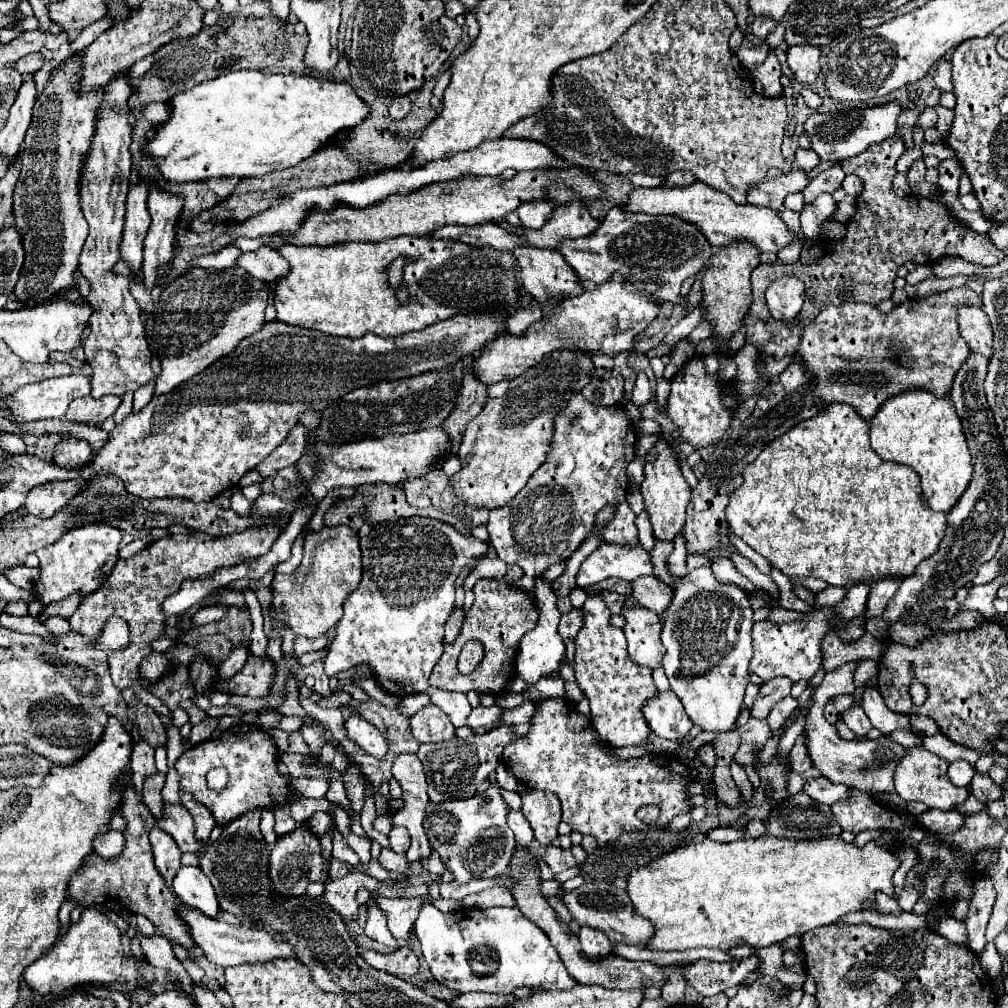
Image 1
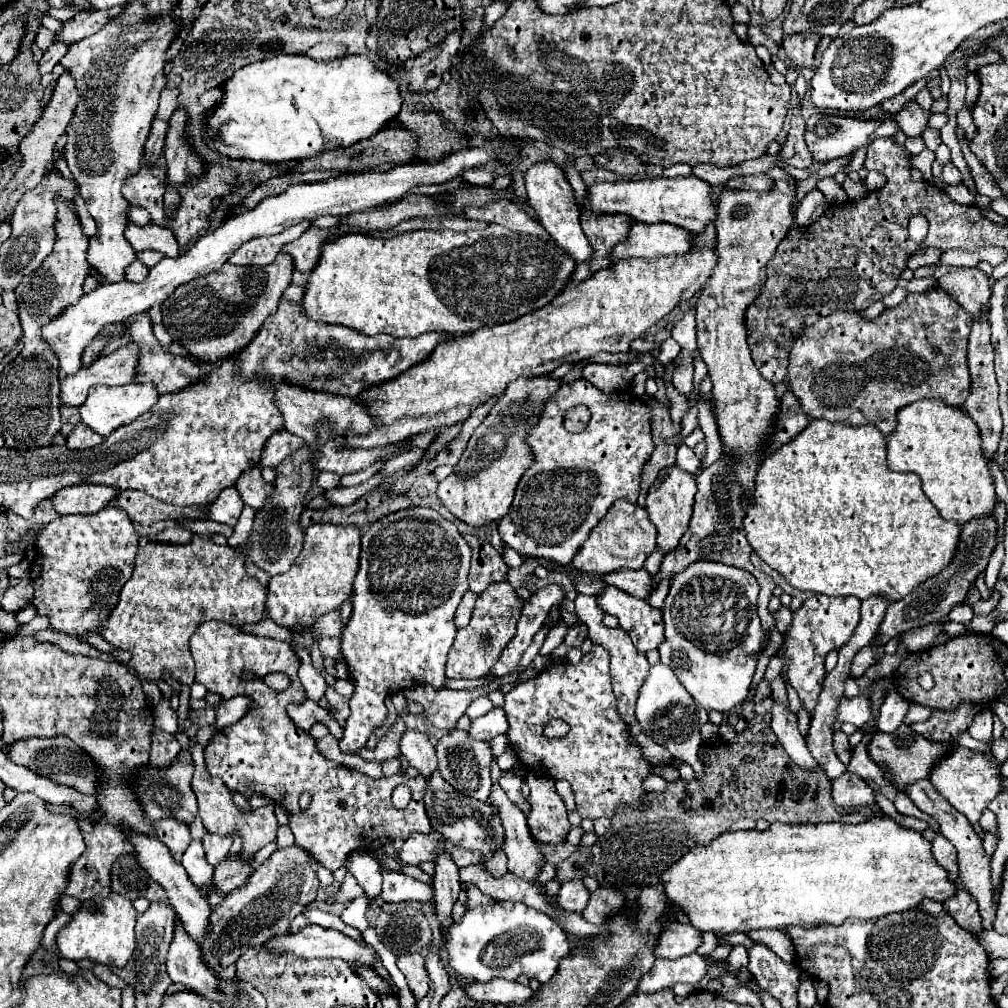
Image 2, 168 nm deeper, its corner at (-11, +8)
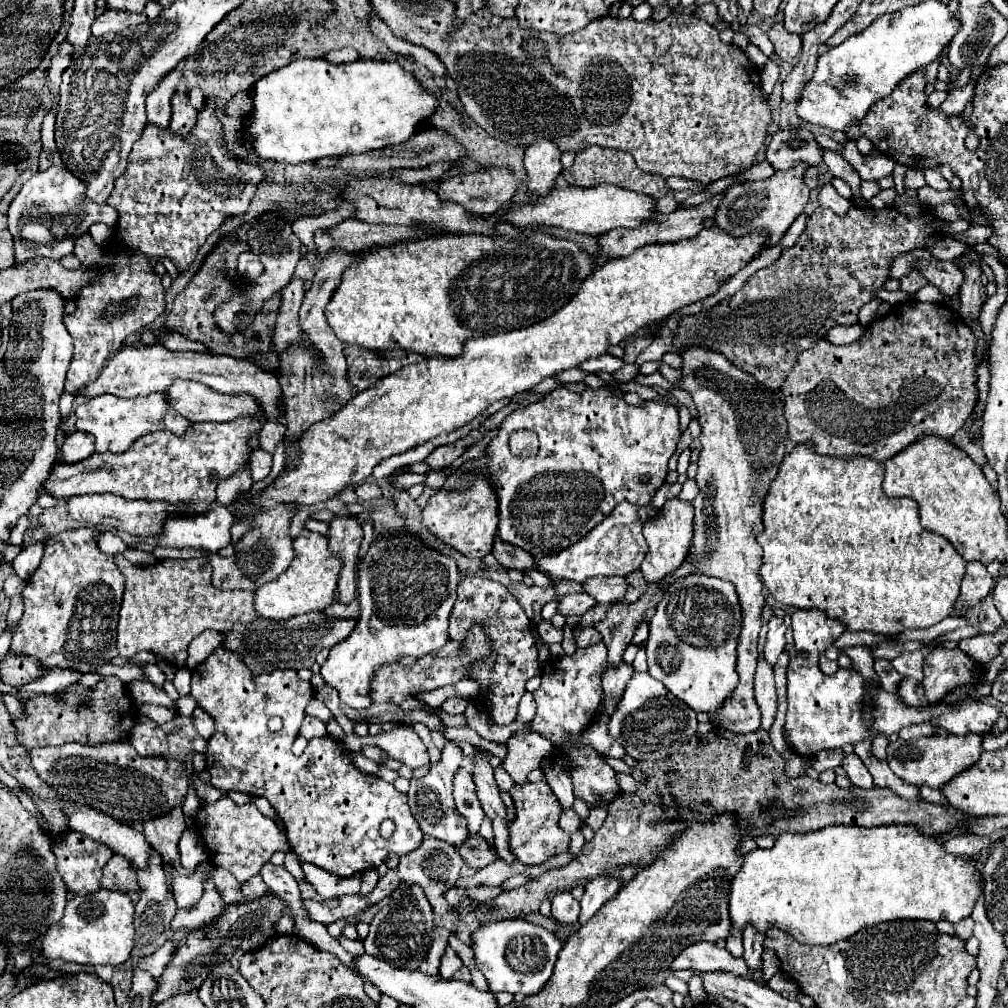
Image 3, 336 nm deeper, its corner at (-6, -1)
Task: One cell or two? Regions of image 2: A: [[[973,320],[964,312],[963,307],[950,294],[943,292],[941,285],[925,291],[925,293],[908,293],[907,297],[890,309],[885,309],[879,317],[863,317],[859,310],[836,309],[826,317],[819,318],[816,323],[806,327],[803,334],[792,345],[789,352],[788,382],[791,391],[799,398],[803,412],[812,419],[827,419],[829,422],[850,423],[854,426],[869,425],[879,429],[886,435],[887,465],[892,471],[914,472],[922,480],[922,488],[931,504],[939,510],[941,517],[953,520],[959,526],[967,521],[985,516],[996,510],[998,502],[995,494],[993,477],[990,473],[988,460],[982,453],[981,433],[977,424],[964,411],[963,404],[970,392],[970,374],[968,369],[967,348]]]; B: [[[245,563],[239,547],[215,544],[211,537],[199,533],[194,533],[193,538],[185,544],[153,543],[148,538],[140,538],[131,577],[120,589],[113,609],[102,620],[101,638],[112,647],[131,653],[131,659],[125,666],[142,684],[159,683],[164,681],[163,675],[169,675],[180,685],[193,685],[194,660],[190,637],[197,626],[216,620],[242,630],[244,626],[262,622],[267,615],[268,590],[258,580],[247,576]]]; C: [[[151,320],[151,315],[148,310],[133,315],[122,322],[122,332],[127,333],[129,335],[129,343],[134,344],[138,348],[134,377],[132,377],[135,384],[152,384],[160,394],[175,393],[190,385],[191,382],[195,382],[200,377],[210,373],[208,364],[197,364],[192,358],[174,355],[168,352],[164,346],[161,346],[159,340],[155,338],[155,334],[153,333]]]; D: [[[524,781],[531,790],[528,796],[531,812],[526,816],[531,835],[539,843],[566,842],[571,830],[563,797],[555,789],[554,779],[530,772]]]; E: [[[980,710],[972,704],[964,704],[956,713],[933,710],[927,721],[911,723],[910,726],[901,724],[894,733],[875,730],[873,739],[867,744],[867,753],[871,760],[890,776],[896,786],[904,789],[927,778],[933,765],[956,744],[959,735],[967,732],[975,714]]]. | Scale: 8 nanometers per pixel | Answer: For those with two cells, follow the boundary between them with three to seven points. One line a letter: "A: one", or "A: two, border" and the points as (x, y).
A: two, border (961, 408), (947, 404), (939, 397), (919, 398), (895, 414), (894, 429), (886, 436)
B: one
C: one
D: one
E: two, border (910, 726), (929, 740), (942, 743), (951, 742), (953, 744)

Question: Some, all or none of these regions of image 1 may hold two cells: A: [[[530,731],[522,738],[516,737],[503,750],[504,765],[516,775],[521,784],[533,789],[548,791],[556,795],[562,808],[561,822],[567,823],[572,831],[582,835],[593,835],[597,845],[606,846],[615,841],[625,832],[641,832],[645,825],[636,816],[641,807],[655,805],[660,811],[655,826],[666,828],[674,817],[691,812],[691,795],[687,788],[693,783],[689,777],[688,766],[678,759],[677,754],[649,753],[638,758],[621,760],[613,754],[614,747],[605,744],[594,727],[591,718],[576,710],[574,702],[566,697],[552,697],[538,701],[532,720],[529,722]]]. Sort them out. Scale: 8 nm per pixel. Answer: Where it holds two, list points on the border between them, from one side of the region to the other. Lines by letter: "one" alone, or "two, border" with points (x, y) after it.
A: one

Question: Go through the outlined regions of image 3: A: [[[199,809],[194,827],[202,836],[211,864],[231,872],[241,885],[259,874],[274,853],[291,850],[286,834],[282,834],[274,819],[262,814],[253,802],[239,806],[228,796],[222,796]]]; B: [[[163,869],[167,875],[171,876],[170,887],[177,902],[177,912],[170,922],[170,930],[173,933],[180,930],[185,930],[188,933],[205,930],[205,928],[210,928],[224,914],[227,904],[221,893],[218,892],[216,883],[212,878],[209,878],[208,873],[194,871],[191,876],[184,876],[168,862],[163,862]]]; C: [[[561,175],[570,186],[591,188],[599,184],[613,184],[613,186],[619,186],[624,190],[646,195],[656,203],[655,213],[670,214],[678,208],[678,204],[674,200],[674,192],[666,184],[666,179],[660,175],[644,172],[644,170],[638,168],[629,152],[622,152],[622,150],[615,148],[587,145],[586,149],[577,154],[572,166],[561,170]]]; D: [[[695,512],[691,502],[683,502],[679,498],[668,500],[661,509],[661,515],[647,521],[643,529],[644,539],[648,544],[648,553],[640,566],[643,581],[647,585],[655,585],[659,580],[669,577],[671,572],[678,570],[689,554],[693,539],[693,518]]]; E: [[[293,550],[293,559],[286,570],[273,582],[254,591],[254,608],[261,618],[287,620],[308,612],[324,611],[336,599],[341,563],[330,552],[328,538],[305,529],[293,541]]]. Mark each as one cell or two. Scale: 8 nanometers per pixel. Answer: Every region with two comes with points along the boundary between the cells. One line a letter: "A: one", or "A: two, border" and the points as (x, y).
A: one
B: two, border (208, 876), (202, 883), (202, 893), (195, 904), (188, 908), (177, 909)
C: one
D: one
E: one

